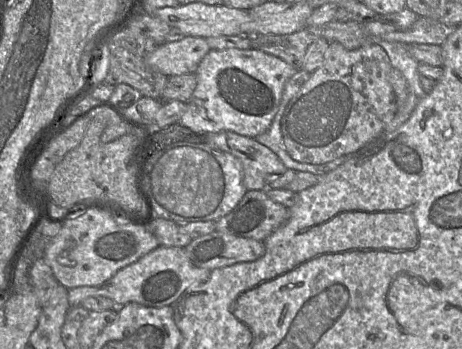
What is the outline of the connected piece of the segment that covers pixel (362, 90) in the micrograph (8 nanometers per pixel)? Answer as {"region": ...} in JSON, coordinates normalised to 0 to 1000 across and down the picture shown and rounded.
{"region":[[[714,120],[699,183],[671,212],[669,226],[628,287],[610,332],[608,375],[617,430],[628,450],[667,470],[708,467],[771,436],[820,395],[859,321],[855,269],[840,229],[848,195],[838,152],[820,129],[751,143],[732,120]]]}

